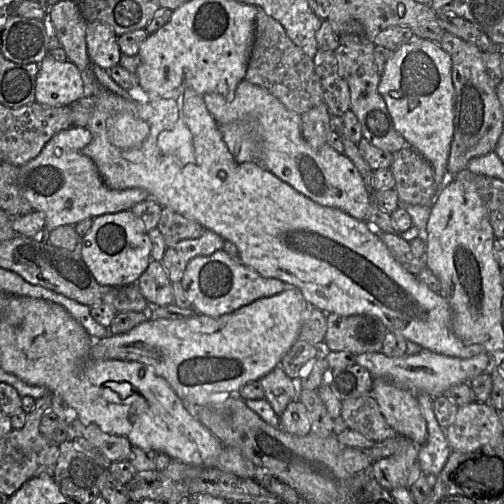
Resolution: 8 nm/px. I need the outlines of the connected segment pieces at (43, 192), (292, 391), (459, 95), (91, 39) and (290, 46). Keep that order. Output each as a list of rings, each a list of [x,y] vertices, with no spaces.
[[[71,126],[56,133],[34,159],[19,167],[21,193],[34,210],[45,214],[44,230],[130,210],[135,204],[150,198],[142,188],[116,190],[106,186],[94,161],[83,151],[91,141],[92,133],[88,128]]]
[[[279,366],[259,381],[265,392],[265,399],[278,415],[281,415],[292,401],[299,399],[299,379],[290,378]]]
[[[444,32],[440,47],[452,59],[452,81],[455,90],[454,133],[447,163],[447,175],[465,169],[469,160],[494,150],[503,127],[503,113],[496,88],[489,77],[482,51],[474,44]]]
[[[103,22],[87,23],[87,51],[93,64],[105,70],[119,64],[122,52],[117,37],[113,28]]]
[[[258,9],[256,14],[254,41],[244,80],[266,89],[288,110],[297,114],[304,114],[325,103],[313,58],[296,46],[286,34],[284,27],[262,9]]]

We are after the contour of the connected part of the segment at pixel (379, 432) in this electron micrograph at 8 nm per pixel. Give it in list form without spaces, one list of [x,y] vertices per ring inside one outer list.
[[[373,393],[343,400],[341,417],[348,429],[360,432],[375,443],[398,435],[386,422]]]

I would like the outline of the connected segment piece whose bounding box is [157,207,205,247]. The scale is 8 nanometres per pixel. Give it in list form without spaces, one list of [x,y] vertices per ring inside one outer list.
[[[162,207],[157,229],[162,233],[167,247],[185,239],[199,238],[205,228],[170,208]]]

